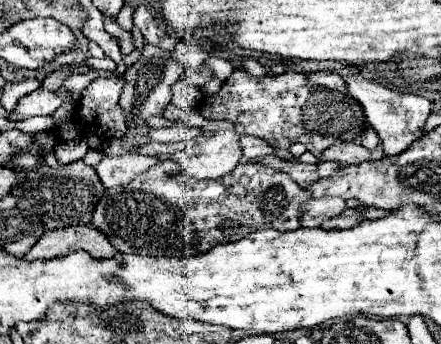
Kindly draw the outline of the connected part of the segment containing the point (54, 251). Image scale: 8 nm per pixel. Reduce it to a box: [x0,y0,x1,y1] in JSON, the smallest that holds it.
[26,224,118,260]

